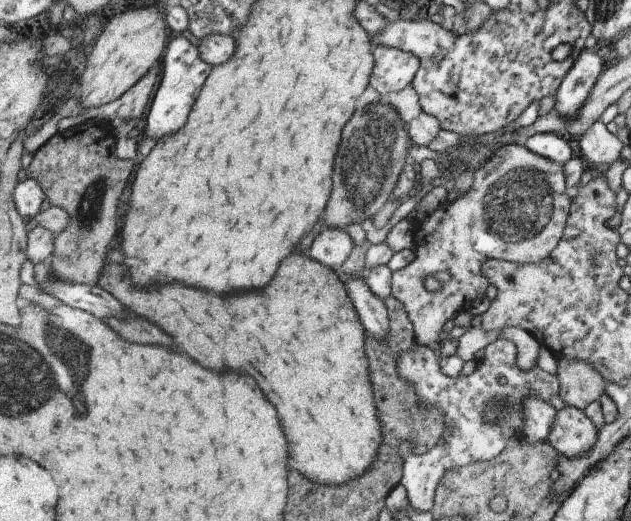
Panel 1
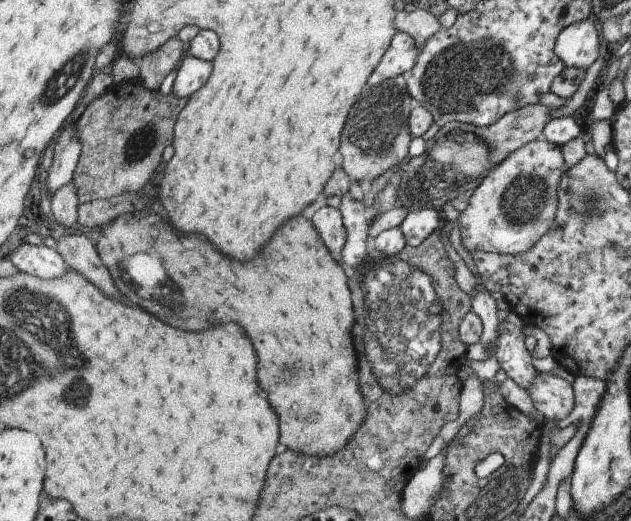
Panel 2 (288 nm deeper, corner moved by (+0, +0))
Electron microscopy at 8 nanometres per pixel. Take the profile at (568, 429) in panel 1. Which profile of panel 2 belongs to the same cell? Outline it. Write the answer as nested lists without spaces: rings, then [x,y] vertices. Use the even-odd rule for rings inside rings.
[[[537,374],[529,392],[543,420],[559,422],[573,410],[575,394],[571,392],[571,384],[553,374]]]

